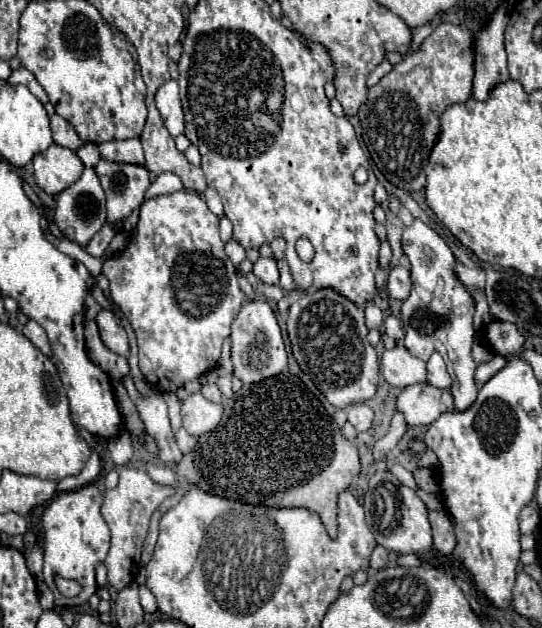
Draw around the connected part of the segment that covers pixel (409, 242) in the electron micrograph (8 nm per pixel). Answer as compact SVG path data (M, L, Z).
M414 220L402 234L402 248L412 264L412 292L402 302L402 324L404 324L404 346L420 360L426 360L426 350L438 350L446 356L448 372L452 376L452 396L454 410L468 410L478 396L474 382L476 364L472 360L472 340L474 340L474 302L466 288L458 282L452 268L456 258L452 256L446 242L422 220Z

